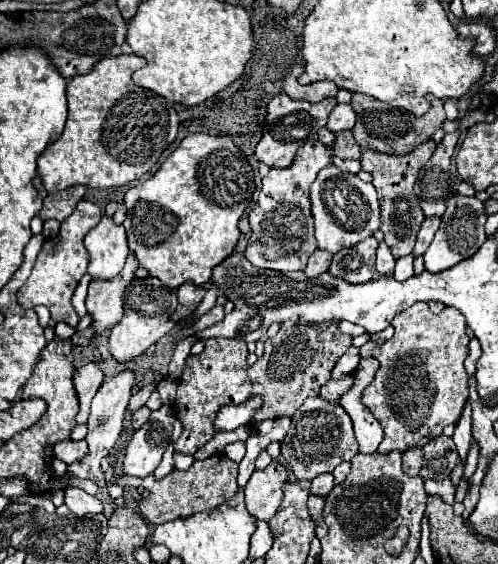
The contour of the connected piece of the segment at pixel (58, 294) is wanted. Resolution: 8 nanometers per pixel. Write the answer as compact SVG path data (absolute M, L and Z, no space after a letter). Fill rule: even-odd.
M82 200L82 202L78 202L74 216L70 216L70 220L62 222L58 236L44 240L44 246L36 260L36 266L34 266L30 278L26 280L26 284L18 292L18 302L24 308L34 308L38 304L44 304L50 310L52 320L56 320L56 322L64 320L72 328L78 326L80 316L72 308L70 300L72 300L72 294L74 294L80 278L86 274L88 256L86 256L86 248L84 248L84 236L100 222L100 218L102 218L102 210L96 204Z

